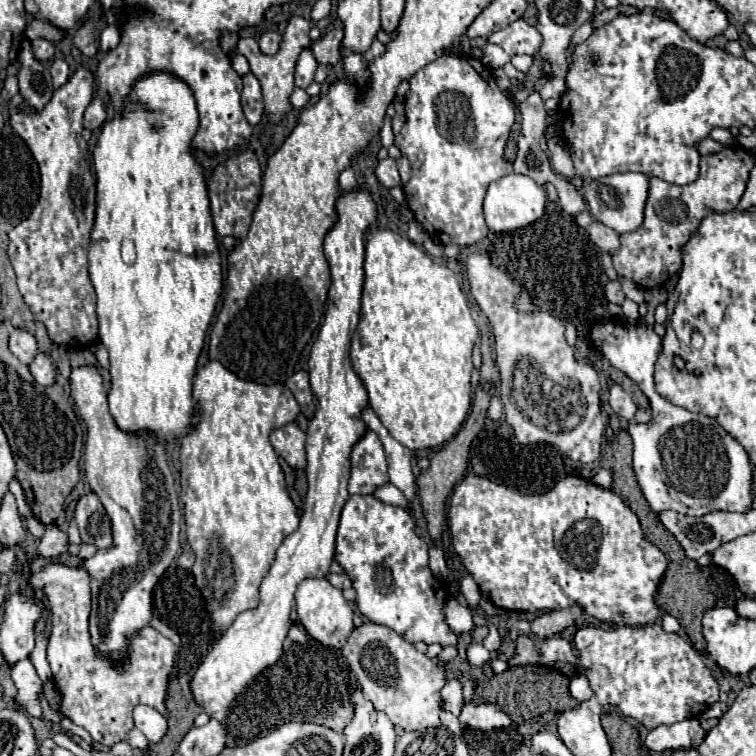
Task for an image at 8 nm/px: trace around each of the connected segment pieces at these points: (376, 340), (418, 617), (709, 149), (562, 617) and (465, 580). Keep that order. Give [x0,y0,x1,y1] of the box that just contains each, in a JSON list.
[[352,228,480,450],[336,496,458,648],[698,138,728,154],[532,610,574,638],[460,574,482,608]]

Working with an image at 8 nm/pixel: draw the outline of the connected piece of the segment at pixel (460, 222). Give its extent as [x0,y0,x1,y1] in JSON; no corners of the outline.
[394,56,516,246]

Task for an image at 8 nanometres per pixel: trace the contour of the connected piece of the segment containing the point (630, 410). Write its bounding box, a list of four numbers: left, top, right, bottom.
[608,384,638,420]

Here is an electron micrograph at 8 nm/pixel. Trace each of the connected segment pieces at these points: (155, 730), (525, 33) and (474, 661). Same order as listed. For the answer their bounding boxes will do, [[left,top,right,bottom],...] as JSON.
[[134,706,168,742],[488,18,542,56],[468,644,490,666]]

